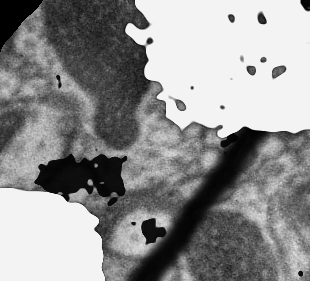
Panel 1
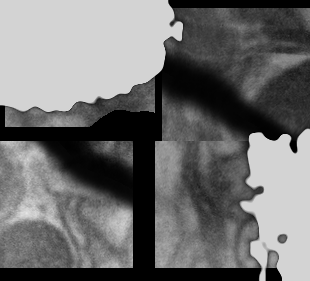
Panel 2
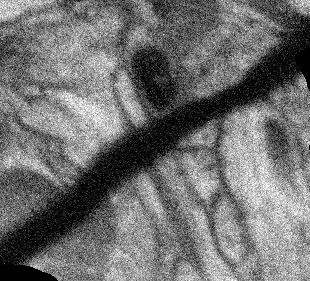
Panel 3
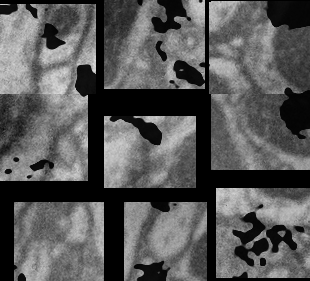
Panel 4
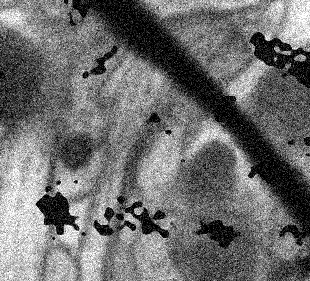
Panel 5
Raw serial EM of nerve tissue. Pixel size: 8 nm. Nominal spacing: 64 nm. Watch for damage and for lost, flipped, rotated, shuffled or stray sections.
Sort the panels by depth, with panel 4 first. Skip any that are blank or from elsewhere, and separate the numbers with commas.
4, 5, 3, 2, 1

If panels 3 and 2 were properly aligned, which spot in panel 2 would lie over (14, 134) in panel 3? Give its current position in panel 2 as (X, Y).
(38, 198)

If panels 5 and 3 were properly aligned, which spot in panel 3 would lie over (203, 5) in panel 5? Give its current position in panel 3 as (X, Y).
(24, 10)

